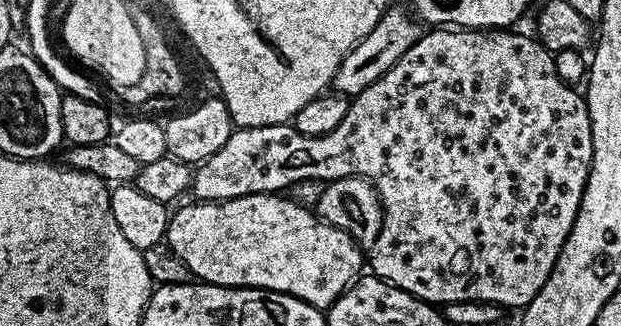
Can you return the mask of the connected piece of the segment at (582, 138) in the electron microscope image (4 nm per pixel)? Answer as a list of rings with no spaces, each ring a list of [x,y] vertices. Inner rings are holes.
[[[436,22],[415,42],[415,48],[389,74],[373,81],[373,85],[369,85],[365,93],[350,100],[345,122],[341,129],[337,129],[337,133],[333,133],[333,137],[329,137],[324,143],[310,143],[308,139],[301,137],[301,133],[297,133],[293,125],[274,123],[256,127],[236,126],[228,130],[221,145],[205,153],[205,157],[190,164],[184,172],[181,181],[183,199],[191,209],[212,207],[254,191],[279,189],[306,176],[338,177],[365,171],[382,183],[390,200],[387,232],[373,244],[373,271],[376,276],[389,279],[392,283],[451,309],[458,309],[473,301],[490,299],[494,303],[531,303],[537,293],[545,289],[553,273],[557,253],[561,253],[561,245],[573,225],[573,217],[577,213],[577,205],[581,201],[585,177],[591,164],[591,112],[588,104],[584,100],[582,103],[578,93],[567,84],[568,76],[559,67],[556,52],[553,47],[551,51],[550,46],[552,44],[546,38],[538,39],[533,32],[526,31],[523,25],[514,23]]]

